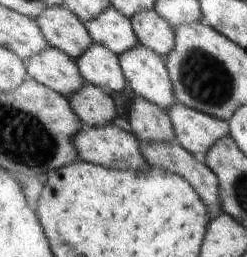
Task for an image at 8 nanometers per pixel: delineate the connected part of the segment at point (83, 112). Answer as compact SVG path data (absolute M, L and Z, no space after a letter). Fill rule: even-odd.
M84 83L68 100L83 126L101 127L113 123L116 118L117 112L111 95L93 84Z

